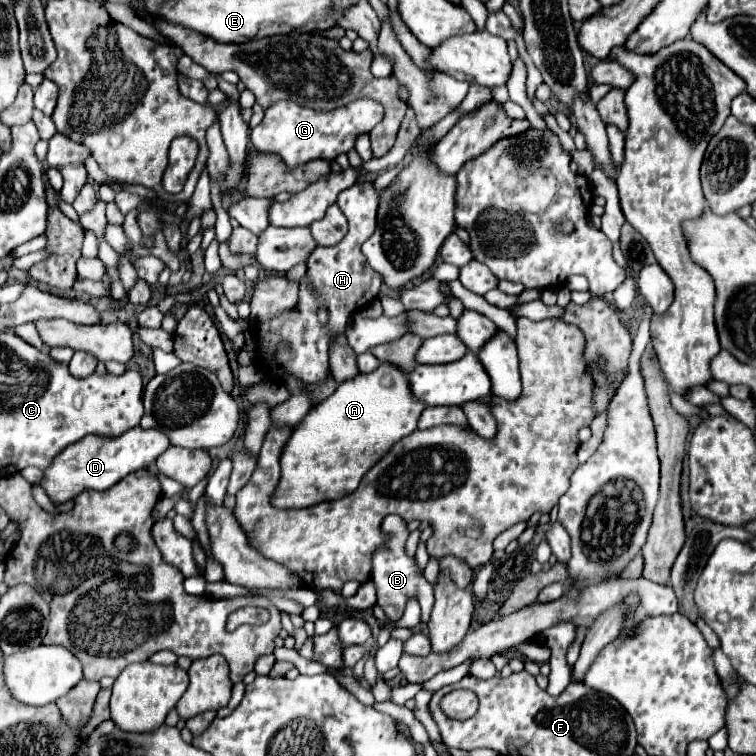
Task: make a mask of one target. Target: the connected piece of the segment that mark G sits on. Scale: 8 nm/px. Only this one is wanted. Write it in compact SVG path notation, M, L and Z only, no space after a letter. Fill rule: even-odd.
M359 98L355 102L349 102L329 112L309 110L295 102L285 100L285 102L275 102L269 110L265 110L261 124L251 130L249 138L257 152L275 154L281 158L281 162L287 168L291 168L291 164L299 166L317 158L333 160L339 154L347 154L349 150L355 148L355 140L361 134L369 134L381 122L381 118L383 118L383 106L373 98ZM347 108L357 108L357 112ZM291 154L297 154L297 156L291 156Z

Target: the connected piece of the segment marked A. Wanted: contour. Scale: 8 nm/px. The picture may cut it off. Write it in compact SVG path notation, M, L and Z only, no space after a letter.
M381 364L375 372L357 374L355 378L341 382L327 400L315 404L307 412L285 442L281 450L281 478L271 498L273 506L279 510L309 508L313 504L351 494L359 486L363 474L389 452L391 444L409 436L417 428L417 418L423 408L425 406L421 406L421 402L413 402L413 398L409 398L405 374L401 374L401 370L393 370L393 366Z

